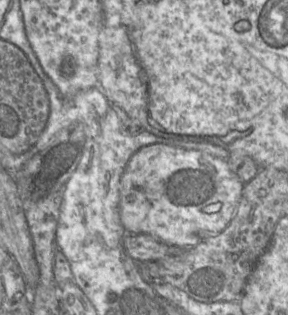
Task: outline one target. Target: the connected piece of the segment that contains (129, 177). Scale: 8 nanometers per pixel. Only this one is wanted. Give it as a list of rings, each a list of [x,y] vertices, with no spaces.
[[[168,138],[131,156],[120,181],[120,220],[127,233],[149,234],[167,245],[193,247],[226,228],[237,210],[244,183],[230,169],[228,159],[200,151],[198,146]]]

